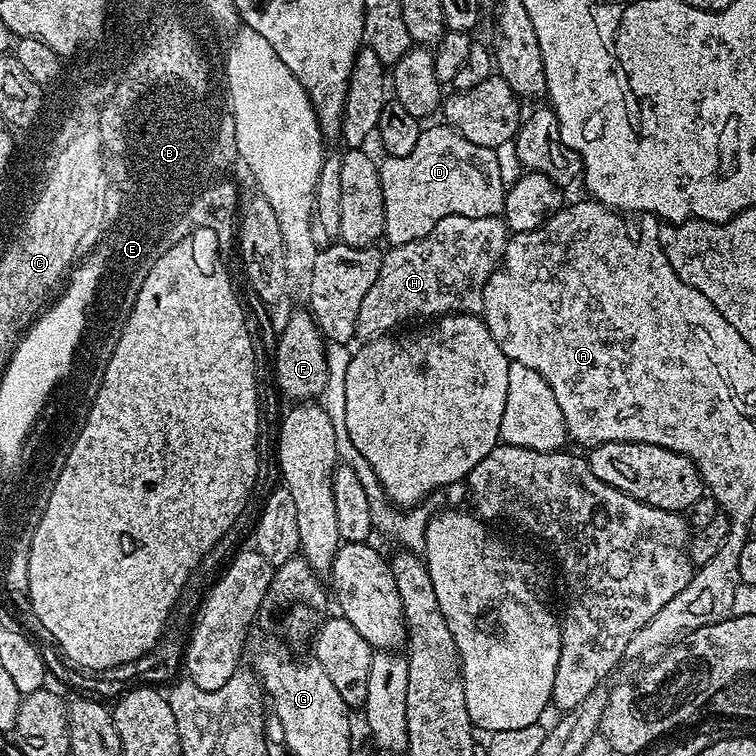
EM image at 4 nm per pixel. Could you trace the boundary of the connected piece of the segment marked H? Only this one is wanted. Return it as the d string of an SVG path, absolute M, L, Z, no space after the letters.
M450 216L442 218L424 237L389 247L388 253L383 253L374 286L362 298L357 337L375 338L391 333L399 324L419 316L439 318L458 312L483 313L484 287L504 259L509 235L508 225L500 216Z

